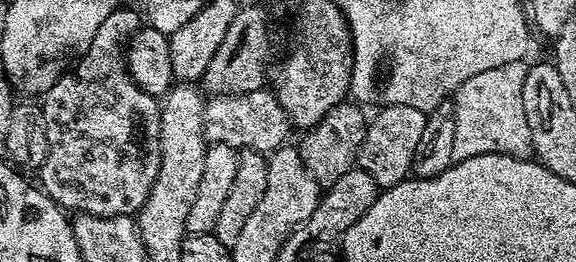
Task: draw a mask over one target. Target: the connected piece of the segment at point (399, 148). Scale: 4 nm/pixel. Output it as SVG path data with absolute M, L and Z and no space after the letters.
M384 104L383 110L368 120L365 139L359 144L357 158L358 168L364 169L379 184L380 190L393 187L397 183L408 180L413 163L413 151L417 151L417 143L425 131L426 113L417 111L417 107Z

